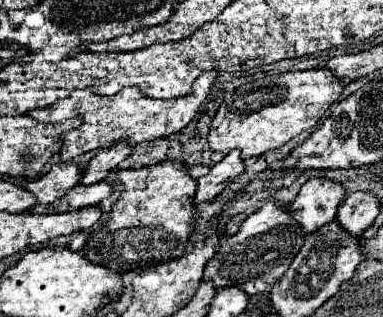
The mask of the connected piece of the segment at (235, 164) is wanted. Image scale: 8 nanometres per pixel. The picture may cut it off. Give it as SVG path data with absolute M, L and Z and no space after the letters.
M231 151L219 163L211 167L211 171L197 179L197 193L195 193L195 207L199 209L205 201L211 201L217 193L221 193L241 171L245 169L245 161L241 159L239 151Z

